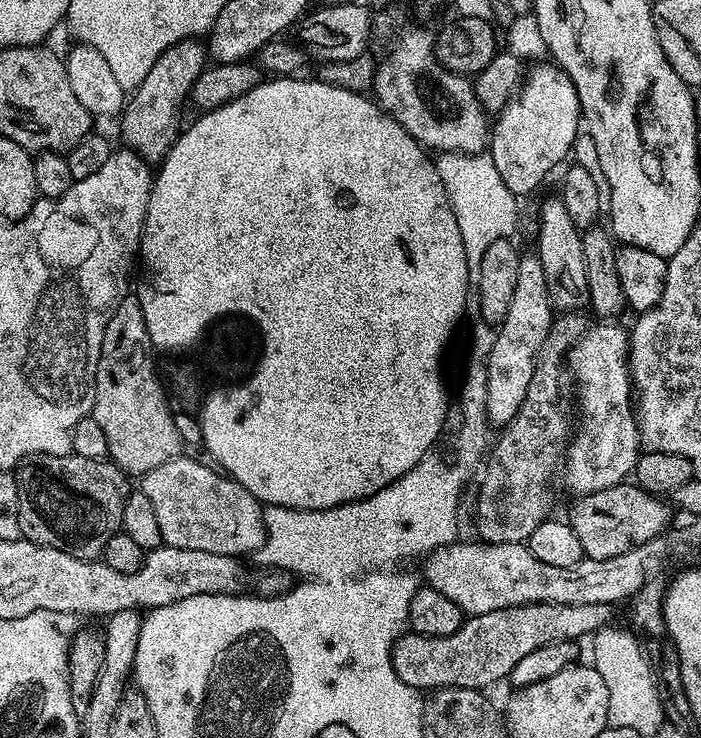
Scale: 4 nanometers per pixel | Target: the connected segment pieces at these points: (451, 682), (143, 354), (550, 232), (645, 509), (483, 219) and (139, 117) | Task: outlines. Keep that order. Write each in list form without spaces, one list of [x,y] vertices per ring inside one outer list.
[[[523,604],[517,608],[503,608],[502,610],[494,610],[490,614],[482,614],[481,616],[468,616],[463,626],[458,630],[454,630],[454,634],[443,636],[442,638],[434,638],[433,636],[423,636],[411,630],[405,631],[404,635],[396,639],[396,645],[392,648],[392,665],[394,666],[394,674],[398,674],[398,678],[402,678],[402,682],[406,682],[406,686],[417,690],[435,690],[437,688],[474,688],[477,690],[488,690],[491,684],[507,681],[508,675],[514,670],[514,666],[518,666],[521,658],[526,658],[526,654],[531,654],[533,650],[538,650],[538,646],[546,646],[550,642],[566,642],[567,640],[579,641],[580,636],[585,638],[591,637],[595,632],[605,627],[609,623],[608,620],[612,616],[613,609],[606,604],[587,604],[586,606],[570,606],[569,604]]]
[[[129,294],[108,319],[98,358],[96,393],[92,417],[106,434],[108,455],[112,463],[129,477],[143,478],[154,466],[181,455],[180,432],[168,405],[168,396],[156,373],[152,339],[142,318],[142,306],[135,295]]]
[[[558,198],[548,200],[540,208],[540,233],[536,236],[535,255],[539,256],[542,262],[542,270],[546,274],[546,286],[548,297],[553,309],[557,313],[579,312],[589,307],[588,283],[586,282],[585,255],[582,254],[582,232],[577,228],[576,223],[570,219],[566,206]]]
[[[632,482],[592,492],[588,496],[579,497],[575,502],[577,504],[566,513],[566,519],[578,536],[578,542],[582,542],[582,550],[589,560],[626,554],[626,550],[634,550],[661,535],[668,524],[669,505],[661,497],[651,496]]]
[[[441,152],[435,157],[436,169],[442,178],[442,186],[446,186],[446,194],[450,198],[450,206],[454,210],[454,218],[458,218],[458,230],[462,230],[462,246],[466,246],[466,262],[469,277],[476,277],[478,266],[482,262],[486,250],[493,242],[515,237],[516,223],[520,216],[516,213],[518,197],[506,190],[506,182],[498,175],[491,155],[473,154],[471,152]]]
[[[196,38],[183,40],[161,54],[158,62],[150,66],[150,74],[146,74],[146,78],[142,78],[139,86],[127,97],[118,120],[120,136],[124,139],[123,143],[137,152],[149,166],[159,165],[171,150],[181,127],[180,103],[189,99],[192,83],[204,72],[205,67],[205,45]]]

